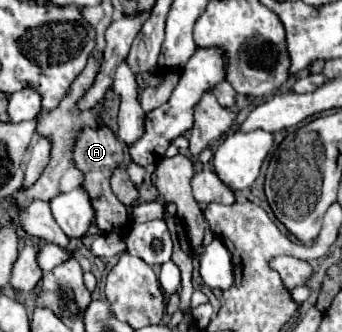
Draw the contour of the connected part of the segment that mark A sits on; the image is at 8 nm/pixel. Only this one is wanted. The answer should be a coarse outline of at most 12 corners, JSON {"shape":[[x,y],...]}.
{"shape":[[108,127],[84,129],[74,161],[106,233],[128,229],[128,209],[110,189],[124,147]]}

